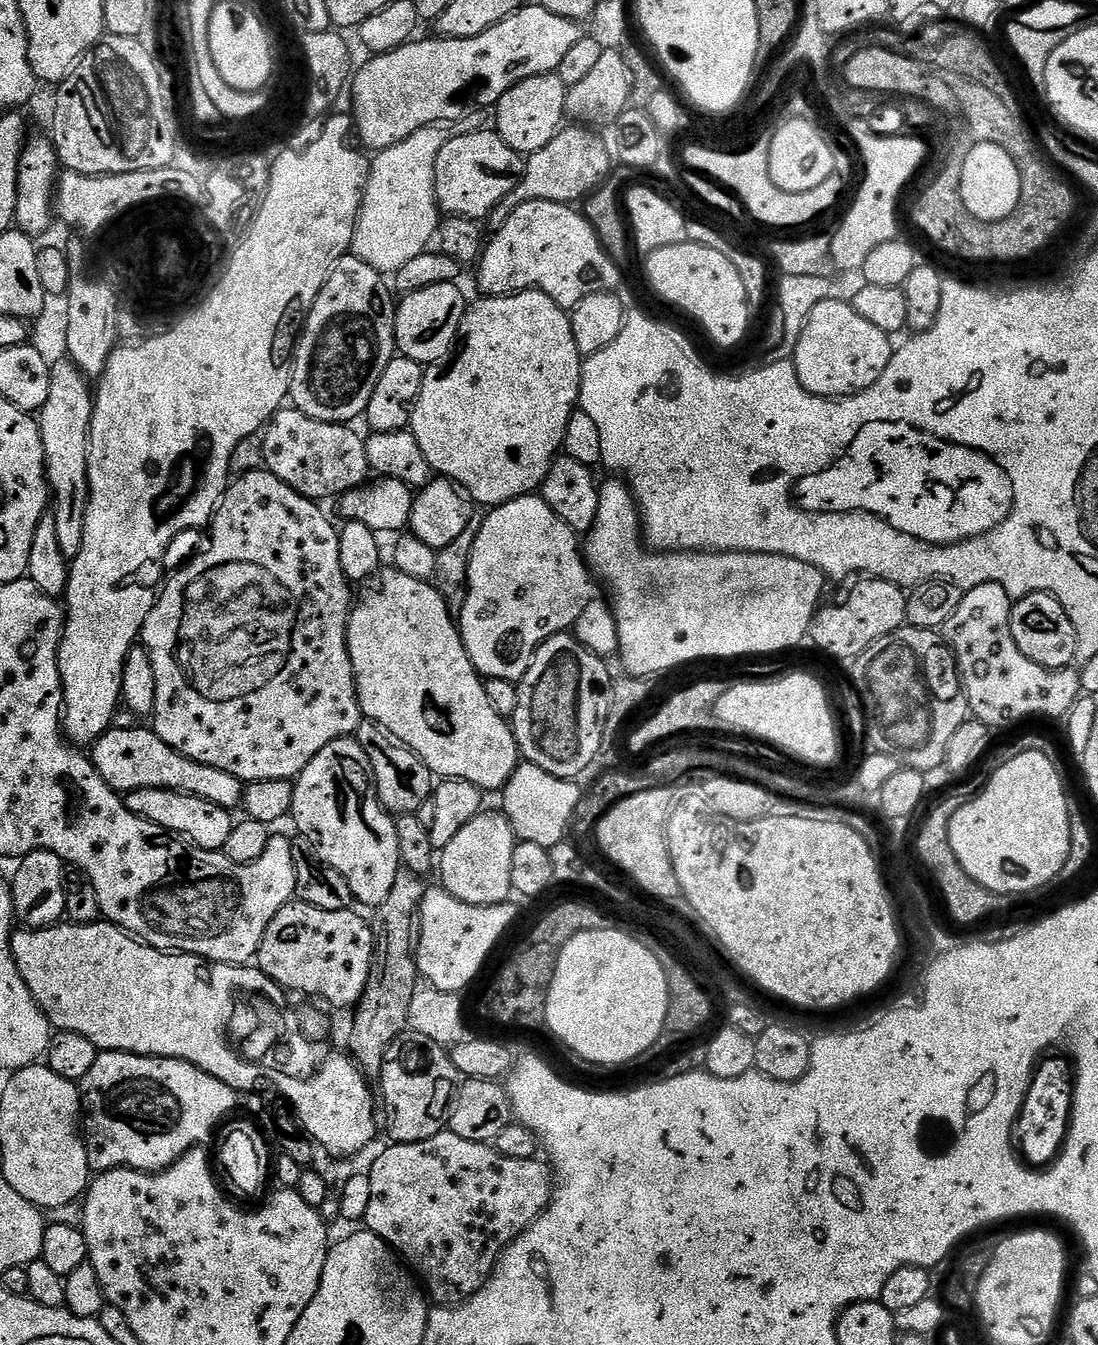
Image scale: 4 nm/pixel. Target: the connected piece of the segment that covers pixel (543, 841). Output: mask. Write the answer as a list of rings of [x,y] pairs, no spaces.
[[[517,764],[514,774],[502,789],[502,811],[515,830],[517,841],[535,842],[547,849],[563,843],[584,793],[578,785],[577,781],[560,779],[533,764]]]

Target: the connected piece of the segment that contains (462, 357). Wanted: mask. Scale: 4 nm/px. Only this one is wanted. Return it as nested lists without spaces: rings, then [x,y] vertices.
[[[535,290],[516,292],[513,296],[480,298],[477,304],[473,303],[464,313],[460,323],[460,335],[448,359],[441,360],[439,364],[427,365],[422,390],[412,408],[410,431],[414,434],[414,438],[418,438],[418,446],[422,446],[422,454],[426,454],[426,462],[430,462],[433,473],[439,474],[445,480],[451,480],[453,484],[463,489],[477,505],[480,503],[495,506],[510,502],[514,498],[533,495],[544,485],[546,474],[550,474],[550,466],[556,457],[561,455],[566,438],[566,426],[580,403],[581,367],[582,357],[574,342],[572,317],[565,309],[558,306],[558,302],[554,302],[554,298]]]

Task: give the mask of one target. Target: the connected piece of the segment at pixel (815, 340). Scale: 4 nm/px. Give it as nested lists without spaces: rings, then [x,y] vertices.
[[[829,298],[814,306],[796,347],[794,363],[798,382],[815,396],[843,398],[865,392],[870,386],[874,386],[874,382],[878,382],[878,378],[882,378],[882,370],[886,370],[894,351],[894,344],[888,341],[891,340],[889,333],[878,330],[878,326],[873,326],[871,322],[866,322],[866,318],[862,318],[862,314],[858,314],[858,310],[854,310],[851,303],[844,301],[843,304],[836,299]]]

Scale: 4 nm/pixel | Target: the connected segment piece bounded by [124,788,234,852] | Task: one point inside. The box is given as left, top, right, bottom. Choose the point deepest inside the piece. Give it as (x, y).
(207, 826)

